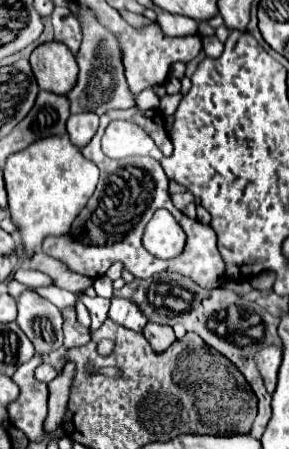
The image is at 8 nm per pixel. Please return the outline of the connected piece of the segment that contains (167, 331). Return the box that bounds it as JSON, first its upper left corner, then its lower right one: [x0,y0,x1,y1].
[143,323,177,353]

